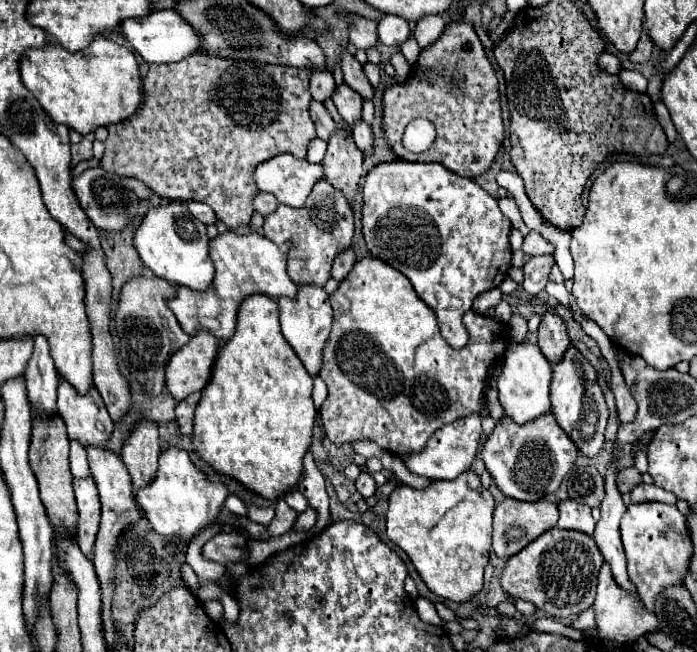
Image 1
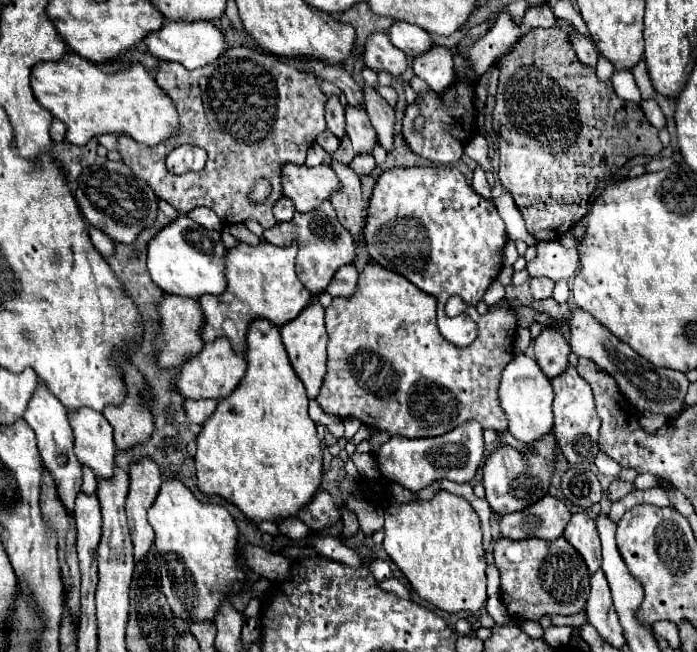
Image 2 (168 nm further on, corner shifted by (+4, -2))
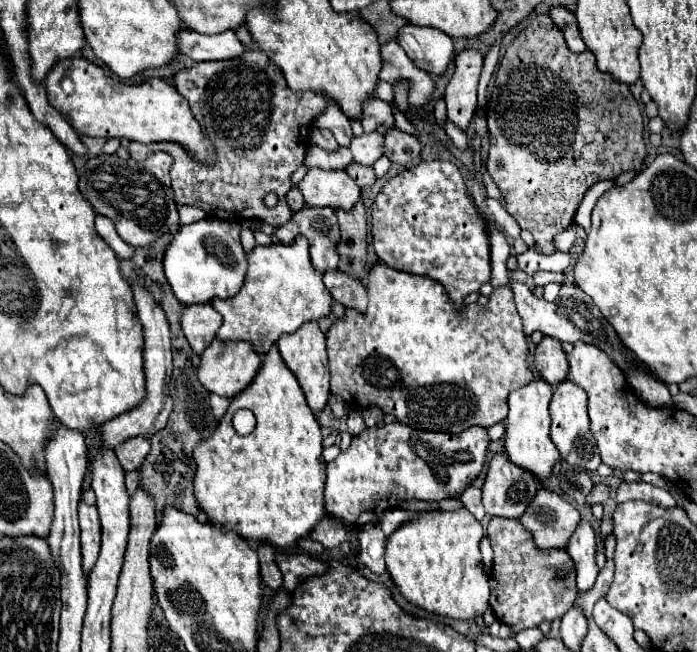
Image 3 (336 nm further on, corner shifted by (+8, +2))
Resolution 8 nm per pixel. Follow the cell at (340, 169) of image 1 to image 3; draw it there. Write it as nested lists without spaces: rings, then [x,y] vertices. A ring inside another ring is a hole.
[[[362,201],[356,203],[352,211],[336,209],[338,225],[340,225],[340,265],[338,271],[348,273],[350,277],[362,279],[366,273],[366,255],[368,255],[368,223],[366,223],[366,207]]]

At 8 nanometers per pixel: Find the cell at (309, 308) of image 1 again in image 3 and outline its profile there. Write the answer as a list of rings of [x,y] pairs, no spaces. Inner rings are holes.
[[[306,323],[296,333],[280,337],[278,351],[280,351],[280,357],[286,363],[286,367],[298,379],[310,409],[316,411],[316,413],[324,411],[324,407],[328,403],[328,397],[330,397],[330,387],[328,387],[330,373],[328,373],[328,361],[326,361],[326,337],[320,331],[320,327],[316,323]]]

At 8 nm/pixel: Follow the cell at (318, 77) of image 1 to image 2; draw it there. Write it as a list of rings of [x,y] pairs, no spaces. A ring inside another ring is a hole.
[[[328,95],[328,101],[326,101],[326,123],[328,123],[328,129],[338,139],[344,137],[344,107],[338,101],[336,95]]]

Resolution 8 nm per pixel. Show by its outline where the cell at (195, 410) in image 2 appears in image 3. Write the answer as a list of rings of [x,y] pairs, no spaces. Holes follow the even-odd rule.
[[[212,393],[212,395],[210,395],[212,413],[214,413],[218,419],[220,419],[220,417],[224,417],[226,409],[230,407],[230,403],[232,403],[232,399],[230,399],[230,397],[222,397],[222,395],[216,395],[216,393]]]

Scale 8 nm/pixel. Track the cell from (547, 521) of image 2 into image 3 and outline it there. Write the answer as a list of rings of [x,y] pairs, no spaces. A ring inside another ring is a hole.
[[[542,487],[520,521],[540,549],[566,549],[580,523],[580,513],[572,503]]]

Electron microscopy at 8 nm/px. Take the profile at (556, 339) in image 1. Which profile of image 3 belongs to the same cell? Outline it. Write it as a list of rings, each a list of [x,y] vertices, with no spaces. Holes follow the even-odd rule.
[[[544,337],[536,347],[534,367],[536,367],[536,373],[552,387],[562,383],[568,377],[568,361],[560,341],[552,337]]]

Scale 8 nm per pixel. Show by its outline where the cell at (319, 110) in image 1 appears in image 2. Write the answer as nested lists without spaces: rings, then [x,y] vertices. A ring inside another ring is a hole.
[[[326,129],[324,133],[320,133],[320,135],[318,135],[316,143],[318,143],[324,151],[328,151],[330,155],[332,155],[332,153],[336,153],[336,149],[338,149],[338,145],[340,145],[338,137],[336,137],[336,135],[332,135],[332,131],[328,131],[328,129]]]

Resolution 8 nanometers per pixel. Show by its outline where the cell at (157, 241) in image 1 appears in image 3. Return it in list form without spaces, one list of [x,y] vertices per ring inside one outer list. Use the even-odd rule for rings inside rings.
[[[206,217],[192,225],[180,227],[166,249],[164,273],[182,305],[210,303],[214,297],[230,299],[240,291],[244,273],[248,271],[246,253],[240,243],[240,229],[240,223],[216,217]]]

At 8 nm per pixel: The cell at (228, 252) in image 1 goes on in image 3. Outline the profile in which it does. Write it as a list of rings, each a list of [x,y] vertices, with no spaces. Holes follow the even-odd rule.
[[[298,237],[294,245],[256,247],[248,253],[248,275],[236,297],[214,299],[212,307],[224,317],[218,339],[248,341],[258,353],[268,353],[280,335],[294,333],[302,323],[320,321],[332,311],[332,295],[322,283],[322,273],[308,257],[308,241]]]

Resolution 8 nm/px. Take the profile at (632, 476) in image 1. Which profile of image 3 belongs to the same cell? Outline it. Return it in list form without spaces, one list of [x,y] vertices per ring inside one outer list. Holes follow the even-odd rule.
[[[598,483],[594,485],[594,489],[590,491],[588,495],[588,505],[594,505],[594,503],[604,503],[608,499],[608,493],[610,493],[610,487],[604,485],[604,483]]]

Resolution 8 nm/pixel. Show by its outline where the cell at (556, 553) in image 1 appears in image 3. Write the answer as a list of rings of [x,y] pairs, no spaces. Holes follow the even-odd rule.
[[[492,517],[488,537],[494,551],[494,565],[488,577],[490,607],[500,623],[518,633],[528,627],[538,627],[542,621],[560,619],[574,605],[578,597],[576,569],[566,551],[538,549],[532,541],[532,533],[526,533],[518,519]]]

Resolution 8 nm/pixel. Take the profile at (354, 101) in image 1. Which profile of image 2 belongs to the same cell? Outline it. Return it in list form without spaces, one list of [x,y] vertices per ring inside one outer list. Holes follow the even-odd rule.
[[[346,105],[346,135],[352,139],[354,153],[372,153],[376,143],[376,131],[368,121],[368,115],[360,107]]]

